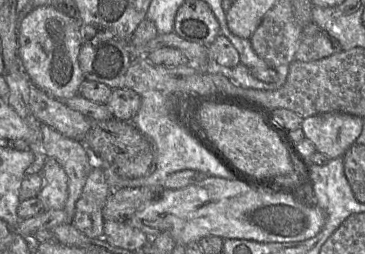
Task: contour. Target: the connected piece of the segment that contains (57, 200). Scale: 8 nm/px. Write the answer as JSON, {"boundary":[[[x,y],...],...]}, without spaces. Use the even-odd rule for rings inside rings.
{"boundary":[[[47,158],[41,171],[44,184],[38,194],[44,210],[64,209],[68,194],[68,179],[63,167]]]}

